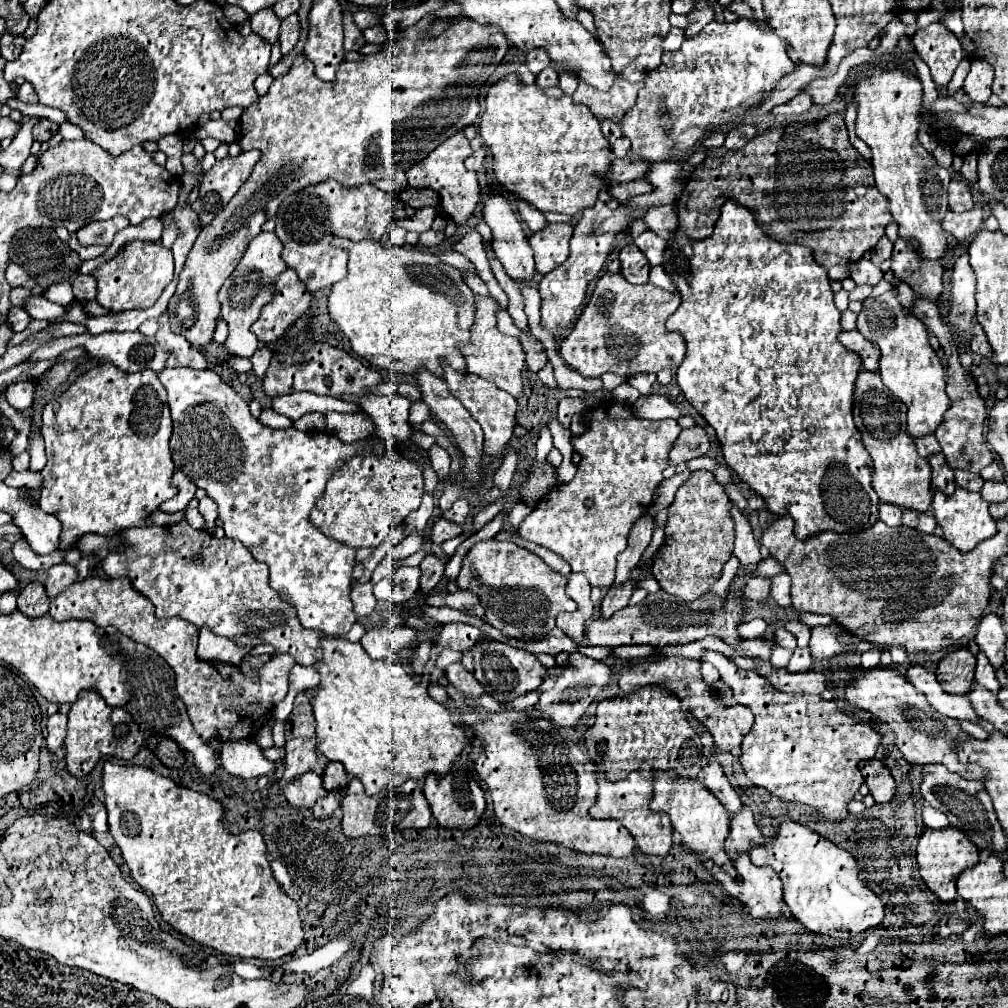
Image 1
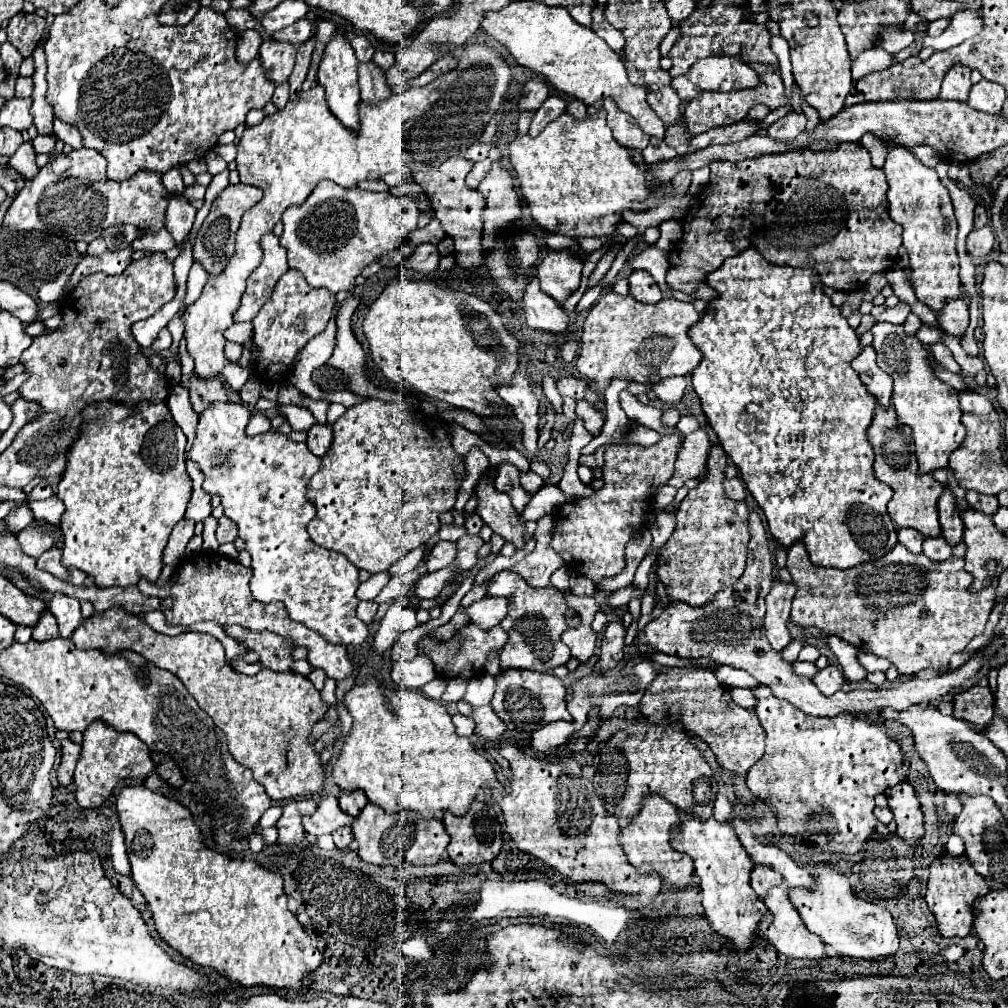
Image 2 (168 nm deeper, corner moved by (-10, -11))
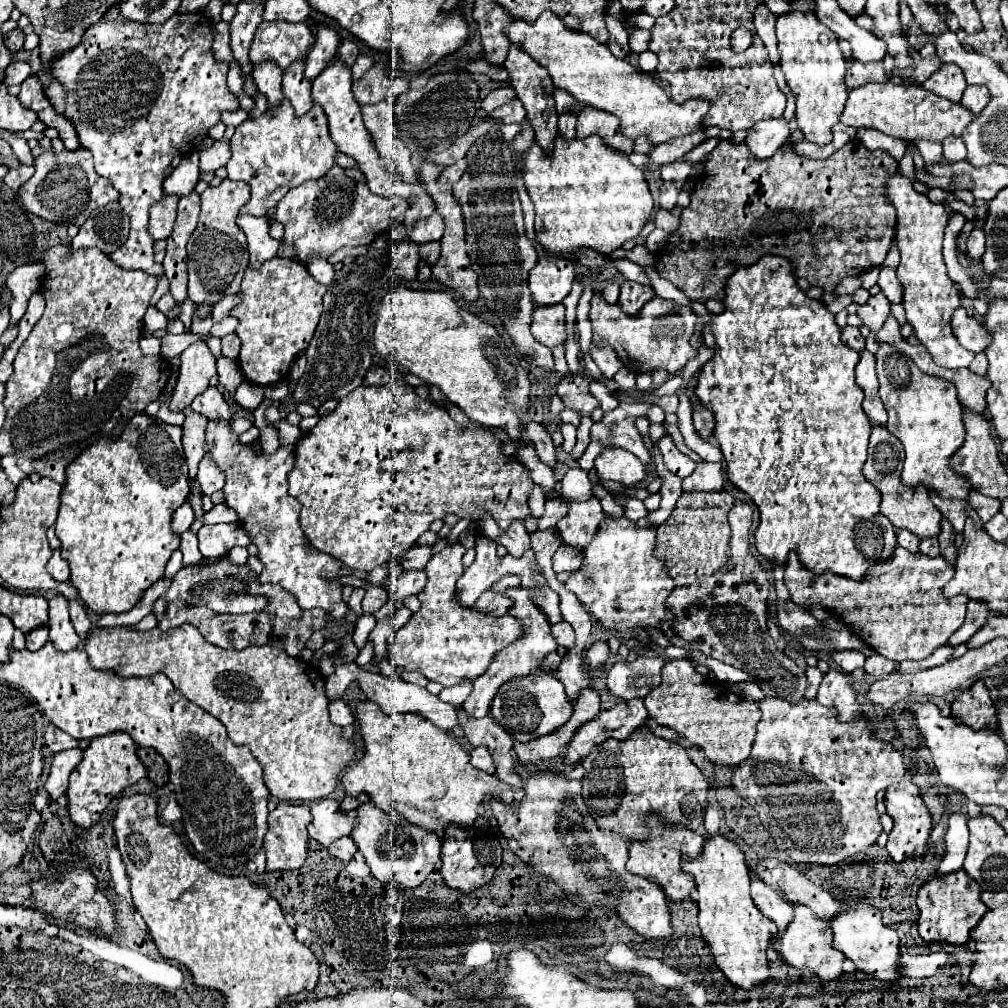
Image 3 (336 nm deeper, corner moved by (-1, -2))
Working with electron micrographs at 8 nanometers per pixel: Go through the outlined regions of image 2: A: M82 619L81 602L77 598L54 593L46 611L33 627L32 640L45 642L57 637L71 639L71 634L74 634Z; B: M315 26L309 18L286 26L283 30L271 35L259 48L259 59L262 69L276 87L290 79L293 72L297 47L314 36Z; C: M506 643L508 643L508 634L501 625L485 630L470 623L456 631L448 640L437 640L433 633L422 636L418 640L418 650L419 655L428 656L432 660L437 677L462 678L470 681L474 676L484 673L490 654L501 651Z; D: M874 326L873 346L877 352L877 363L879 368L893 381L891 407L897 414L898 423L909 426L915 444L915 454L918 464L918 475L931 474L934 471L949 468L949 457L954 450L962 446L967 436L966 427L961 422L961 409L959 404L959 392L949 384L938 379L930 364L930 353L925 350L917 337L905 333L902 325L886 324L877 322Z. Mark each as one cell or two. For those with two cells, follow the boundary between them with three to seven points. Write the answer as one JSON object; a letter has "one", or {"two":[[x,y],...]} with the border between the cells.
{"A":{"two":[[46,609],[56,621],[59,636]]},"B":{"two":[[270,39],[288,41],[296,47]]},"C":"one","D":"one"}

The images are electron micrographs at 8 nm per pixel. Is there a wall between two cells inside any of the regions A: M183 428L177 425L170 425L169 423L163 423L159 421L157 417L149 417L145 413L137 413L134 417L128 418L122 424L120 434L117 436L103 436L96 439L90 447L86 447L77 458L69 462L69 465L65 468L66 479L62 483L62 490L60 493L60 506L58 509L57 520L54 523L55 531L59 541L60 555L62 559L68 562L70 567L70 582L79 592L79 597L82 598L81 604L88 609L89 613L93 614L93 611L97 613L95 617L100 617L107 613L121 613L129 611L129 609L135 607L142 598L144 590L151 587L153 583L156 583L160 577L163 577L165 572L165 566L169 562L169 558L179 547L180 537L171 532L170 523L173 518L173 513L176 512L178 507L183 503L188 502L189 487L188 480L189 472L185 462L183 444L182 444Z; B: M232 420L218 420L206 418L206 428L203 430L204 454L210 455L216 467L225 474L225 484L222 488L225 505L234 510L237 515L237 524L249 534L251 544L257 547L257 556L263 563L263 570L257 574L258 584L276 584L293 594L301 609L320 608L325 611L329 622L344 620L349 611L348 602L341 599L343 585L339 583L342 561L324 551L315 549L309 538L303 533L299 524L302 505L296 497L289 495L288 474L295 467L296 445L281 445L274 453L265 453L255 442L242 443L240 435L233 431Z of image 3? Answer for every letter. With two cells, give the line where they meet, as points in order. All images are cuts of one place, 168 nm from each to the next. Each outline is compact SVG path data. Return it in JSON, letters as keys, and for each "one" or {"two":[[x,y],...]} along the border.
{"A":"one","B":"one"}

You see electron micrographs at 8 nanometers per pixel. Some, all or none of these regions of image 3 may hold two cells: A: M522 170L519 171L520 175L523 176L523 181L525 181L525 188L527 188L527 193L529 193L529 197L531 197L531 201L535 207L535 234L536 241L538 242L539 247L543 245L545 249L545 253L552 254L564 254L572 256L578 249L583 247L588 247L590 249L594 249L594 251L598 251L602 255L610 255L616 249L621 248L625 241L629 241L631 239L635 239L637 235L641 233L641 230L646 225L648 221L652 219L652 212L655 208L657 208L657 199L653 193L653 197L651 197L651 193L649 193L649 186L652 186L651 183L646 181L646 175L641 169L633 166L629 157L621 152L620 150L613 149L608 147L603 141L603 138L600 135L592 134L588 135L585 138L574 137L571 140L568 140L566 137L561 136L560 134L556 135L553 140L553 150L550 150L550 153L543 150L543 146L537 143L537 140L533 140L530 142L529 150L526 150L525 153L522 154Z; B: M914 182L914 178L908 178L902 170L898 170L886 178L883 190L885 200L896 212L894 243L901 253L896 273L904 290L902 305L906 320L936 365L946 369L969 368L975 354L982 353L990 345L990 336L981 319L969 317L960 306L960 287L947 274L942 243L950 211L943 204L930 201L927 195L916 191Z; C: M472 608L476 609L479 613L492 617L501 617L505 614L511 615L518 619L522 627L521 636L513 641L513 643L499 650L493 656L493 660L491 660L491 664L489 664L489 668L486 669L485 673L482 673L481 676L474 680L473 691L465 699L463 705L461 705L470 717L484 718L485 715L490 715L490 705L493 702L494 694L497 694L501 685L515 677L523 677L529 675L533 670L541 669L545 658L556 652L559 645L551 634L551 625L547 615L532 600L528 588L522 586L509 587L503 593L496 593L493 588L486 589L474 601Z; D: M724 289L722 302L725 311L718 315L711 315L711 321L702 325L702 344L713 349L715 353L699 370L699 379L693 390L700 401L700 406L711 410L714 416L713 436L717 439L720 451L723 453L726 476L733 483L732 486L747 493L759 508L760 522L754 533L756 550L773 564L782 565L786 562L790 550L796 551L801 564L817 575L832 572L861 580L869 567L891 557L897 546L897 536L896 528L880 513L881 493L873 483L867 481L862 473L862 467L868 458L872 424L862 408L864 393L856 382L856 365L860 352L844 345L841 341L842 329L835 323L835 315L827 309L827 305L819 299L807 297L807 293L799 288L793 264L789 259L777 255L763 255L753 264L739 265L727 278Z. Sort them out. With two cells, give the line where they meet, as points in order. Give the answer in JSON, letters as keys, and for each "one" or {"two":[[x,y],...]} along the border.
{"A":"one","B":{"two":[[960,306],[950,316],[949,324],[952,335],[965,348],[975,353]]},"C":{"two":[[501,594],[504,594],[512,601],[508,608],[508,613]]},"D":"one"}

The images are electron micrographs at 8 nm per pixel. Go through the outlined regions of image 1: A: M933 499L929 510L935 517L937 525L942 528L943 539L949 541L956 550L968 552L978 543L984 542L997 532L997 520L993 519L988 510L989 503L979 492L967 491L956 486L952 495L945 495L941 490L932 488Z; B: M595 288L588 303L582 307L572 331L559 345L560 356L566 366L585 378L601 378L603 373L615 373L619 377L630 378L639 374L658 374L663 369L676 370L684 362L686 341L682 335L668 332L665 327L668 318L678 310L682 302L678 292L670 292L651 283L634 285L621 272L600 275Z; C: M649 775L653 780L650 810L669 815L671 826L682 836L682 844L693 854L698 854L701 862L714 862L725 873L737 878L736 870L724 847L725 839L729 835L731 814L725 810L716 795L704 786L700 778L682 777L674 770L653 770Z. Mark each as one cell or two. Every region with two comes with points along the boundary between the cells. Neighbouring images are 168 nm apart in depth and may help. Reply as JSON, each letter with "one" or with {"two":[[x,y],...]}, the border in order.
{"A":"one","B":"one","C":"one"}

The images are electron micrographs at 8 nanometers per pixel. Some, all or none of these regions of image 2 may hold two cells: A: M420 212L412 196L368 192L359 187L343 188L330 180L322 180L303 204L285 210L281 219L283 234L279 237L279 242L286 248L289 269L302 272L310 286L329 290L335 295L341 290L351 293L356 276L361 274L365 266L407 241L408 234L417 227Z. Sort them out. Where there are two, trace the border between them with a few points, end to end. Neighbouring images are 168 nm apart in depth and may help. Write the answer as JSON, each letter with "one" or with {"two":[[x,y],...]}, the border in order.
{"A":"one"}

